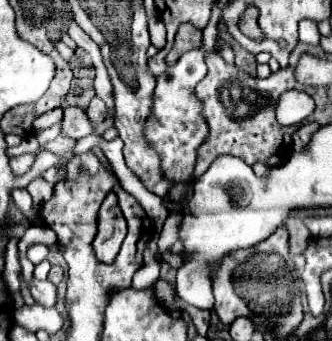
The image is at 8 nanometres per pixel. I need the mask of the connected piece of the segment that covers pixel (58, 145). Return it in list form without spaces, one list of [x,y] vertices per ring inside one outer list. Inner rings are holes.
[[[58,135],[54,141],[50,141],[50,143],[46,145],[46,149],[52,151],[52,153],[56,153],[56,155],[62,155],[62,157],[70,159],[70,157],[72,157],[72,147],[74,147],[74,143],[76,143],[74,139],[68,139],[68,137]]]

